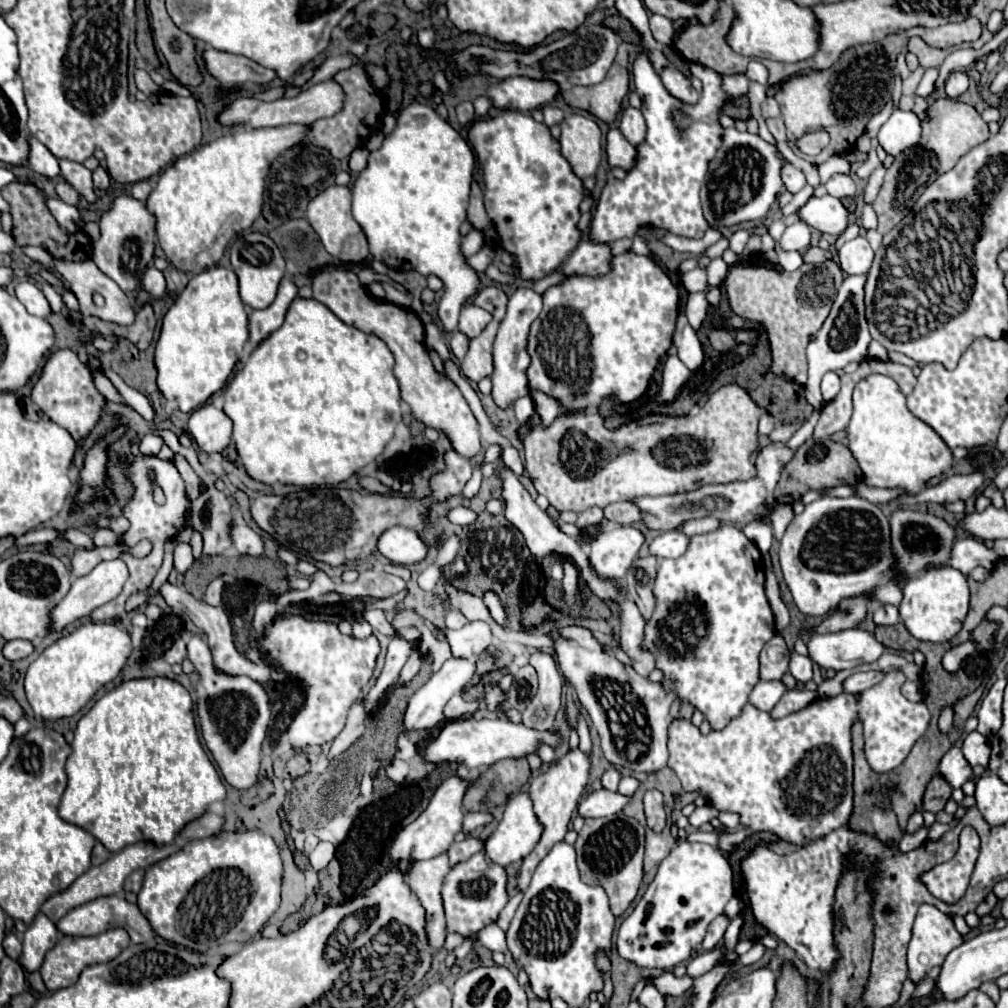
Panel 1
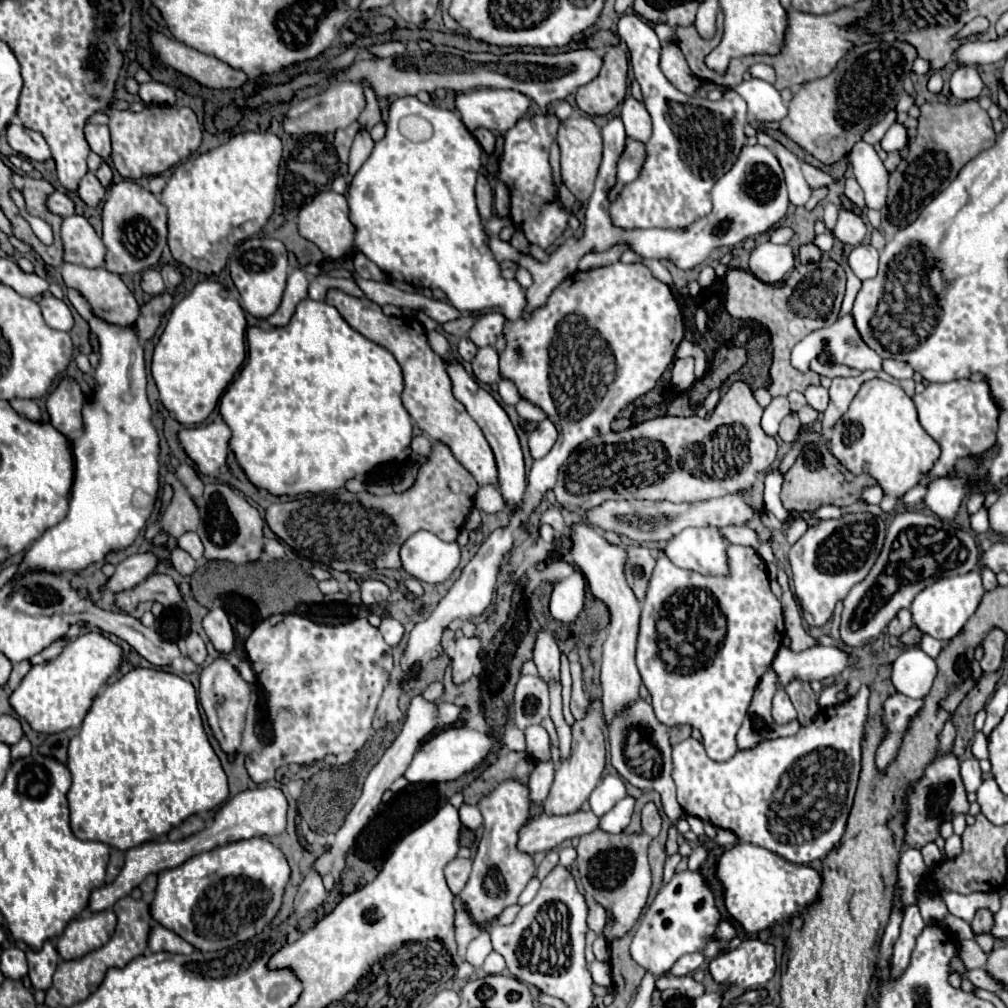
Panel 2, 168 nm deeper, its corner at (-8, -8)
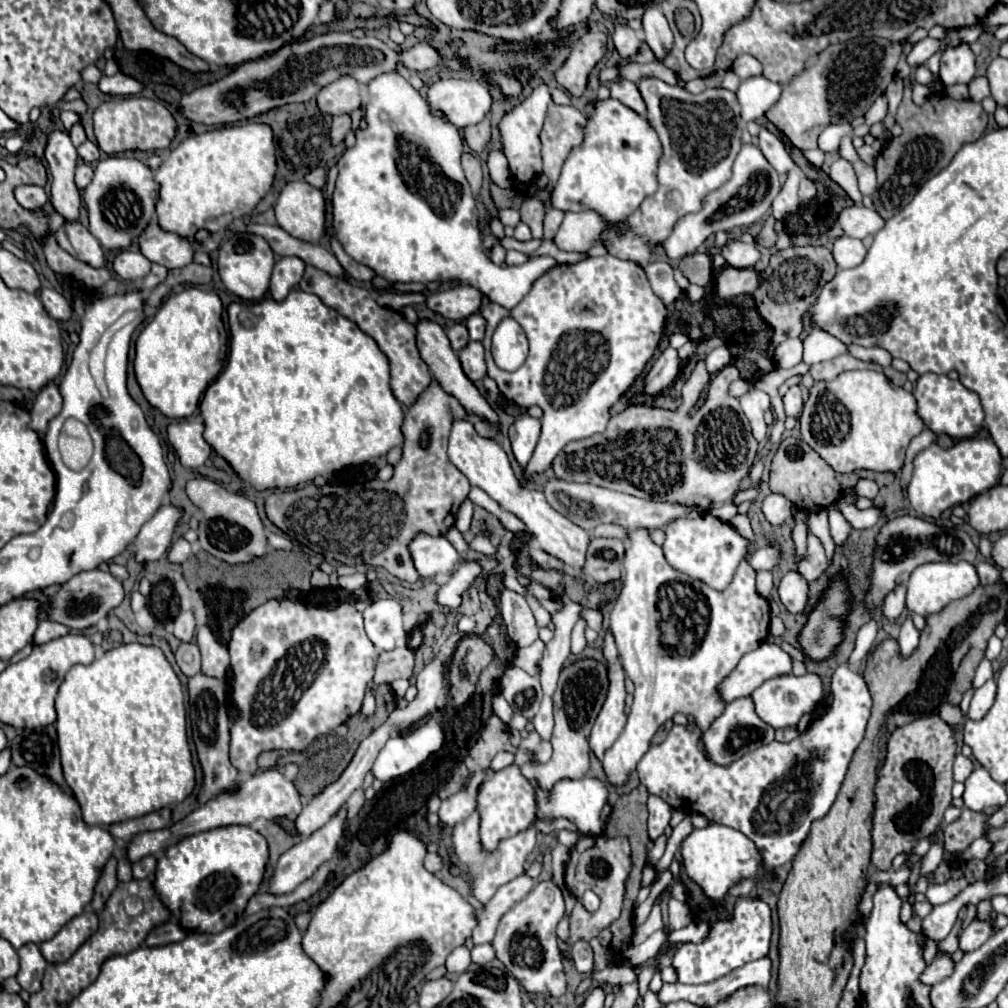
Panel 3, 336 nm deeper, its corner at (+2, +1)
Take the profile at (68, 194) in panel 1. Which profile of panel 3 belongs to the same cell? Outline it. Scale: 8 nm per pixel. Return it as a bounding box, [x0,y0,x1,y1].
[14,186,48,212]

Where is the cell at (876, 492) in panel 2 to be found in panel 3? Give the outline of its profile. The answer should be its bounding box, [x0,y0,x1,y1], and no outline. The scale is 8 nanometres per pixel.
[914,374,984,438]

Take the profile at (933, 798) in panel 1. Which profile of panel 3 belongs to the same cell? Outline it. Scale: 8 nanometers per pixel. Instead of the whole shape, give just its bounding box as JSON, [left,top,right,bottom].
[872,716,956,870]

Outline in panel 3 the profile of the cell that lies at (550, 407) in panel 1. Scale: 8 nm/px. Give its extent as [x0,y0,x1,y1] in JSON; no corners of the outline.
[508,414,540,468]

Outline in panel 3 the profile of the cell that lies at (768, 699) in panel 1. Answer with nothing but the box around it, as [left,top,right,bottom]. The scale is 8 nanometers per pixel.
[750,672,824,730]

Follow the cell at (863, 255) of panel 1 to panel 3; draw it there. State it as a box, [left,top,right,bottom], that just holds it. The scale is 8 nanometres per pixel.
[832,236,866,268]

